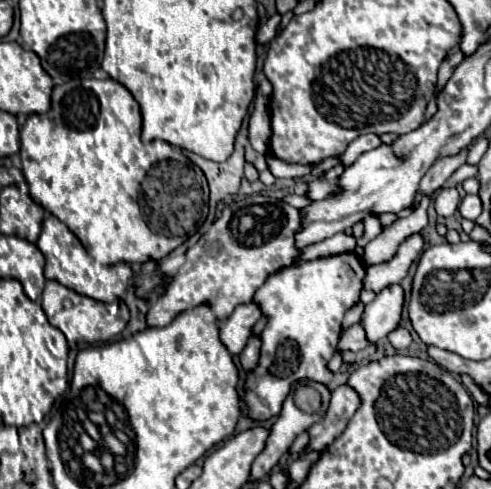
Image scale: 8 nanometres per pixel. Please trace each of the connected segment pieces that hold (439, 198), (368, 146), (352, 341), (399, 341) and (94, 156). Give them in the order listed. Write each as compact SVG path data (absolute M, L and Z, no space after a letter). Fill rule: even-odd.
M441 188L435 196L435 212L439 216L453 216L459 206L459 194L455 188Z
M375 134L359 136L355 142L349 144L349 148L345 150L345 154L341 156L341 164L345 168L351 166L351 162L355 162L355 158L359 158L359 154L365 154L367 150L375 150L375 146L381 146L381 142L379 142L379 138Z
M355 324L355 326L351 326L351 328L347 328L347 330L343 332L343 336L339 338L335 350L337 350L339 354L345 354L347 350L359 352L359 350L363 350L365 346L367 346L367 338L365 338L363 326L361 326L361 324Z
M403 326L395 328L391 334L389 334L389 342L397 348L397 350L407 350L409 344L411 344L411 332Z
M89 78L89 80L71 80L71 82L65 82L61 86L55 86L53 96L51 96L51 104L53 106L51 106L49 112L27 116L27 122L21 128L23 176L25 176L27 184L29 184L31 198L35 202L39 202L45 210L49 210L53 216L57 216L81 240L81 244L85 246L85 250L89 252L89 256L97 264L117 264L117 262L127 262L127 264L139 262L141 264L145 260L149 260L149 258L161 260L171 250L175 250L179 244L183 244L191 234L195 234L195 222L199 222L199 226L203 224L203 204L205 204L205 200L203 200L203 186L201 186L203 176L201 176L199 168L197 168L197 172L191 172L191 170L183 172L183 154L179 154L179 148L173 148L171 144L161 142L161 140L155 140L151 144L143 144L141 142L141 138L139 138L141 136L141 112L139 112L139 104L135 102L135 98L131 96L131 92L123 84L119 84L119 82L111 80L111 78L105 78L105 80L95 80L95 78Z

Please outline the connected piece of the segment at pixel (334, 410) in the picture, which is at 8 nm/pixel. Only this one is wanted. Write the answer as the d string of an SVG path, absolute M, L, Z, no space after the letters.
M339 386L331 394L331 402L329 402L325 416L319 422L315 422L311 426L311 430L307 430L309 444L301 452L301 456L309 454L309 452L325 450L345 430L349 418L355 414L357 408L359 408L359 398L357 398L355 390L351 390L349 386Z

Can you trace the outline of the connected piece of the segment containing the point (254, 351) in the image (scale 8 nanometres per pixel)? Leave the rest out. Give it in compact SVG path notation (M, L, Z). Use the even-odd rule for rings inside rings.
M251 336L245 350L241 352L241 366L245 372L253 372L255 366L259 364L259 346L261 346L261 340L257 336Z

